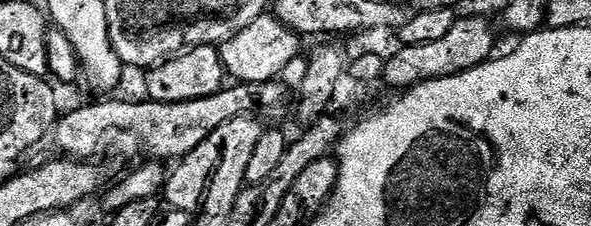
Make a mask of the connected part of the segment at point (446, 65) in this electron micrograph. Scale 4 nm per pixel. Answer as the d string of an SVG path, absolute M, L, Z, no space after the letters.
M462 16L451 27L451 32L439 43L423 43L398 48L398 53L385 63L384 84L389 84L396 91L408 91L414 85L422 85L425 81L434 81L440 77L450 77L456 73L465 73L482 65L494 56L493 29L481 17Z

